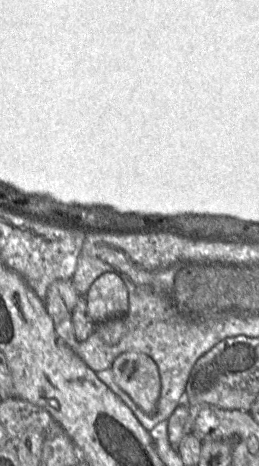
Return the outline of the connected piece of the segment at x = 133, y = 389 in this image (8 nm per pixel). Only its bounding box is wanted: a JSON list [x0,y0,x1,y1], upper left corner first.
[112,351,161,414]

